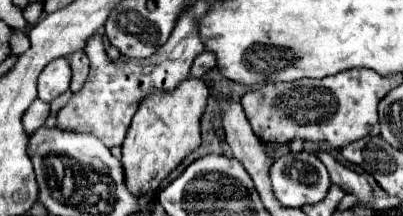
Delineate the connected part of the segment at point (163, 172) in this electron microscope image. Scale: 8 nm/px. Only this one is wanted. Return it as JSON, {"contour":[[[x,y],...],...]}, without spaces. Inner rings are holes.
{"contour":[[[188,77],[172,91],[152,91],[140,101],[122,145],[126,185],[132,189],[132,193],[140,195],[148,189],[158,189],[160,181],[200,145],[200,119],[208,97],[210,89],[206,81],[202,77]]]}

